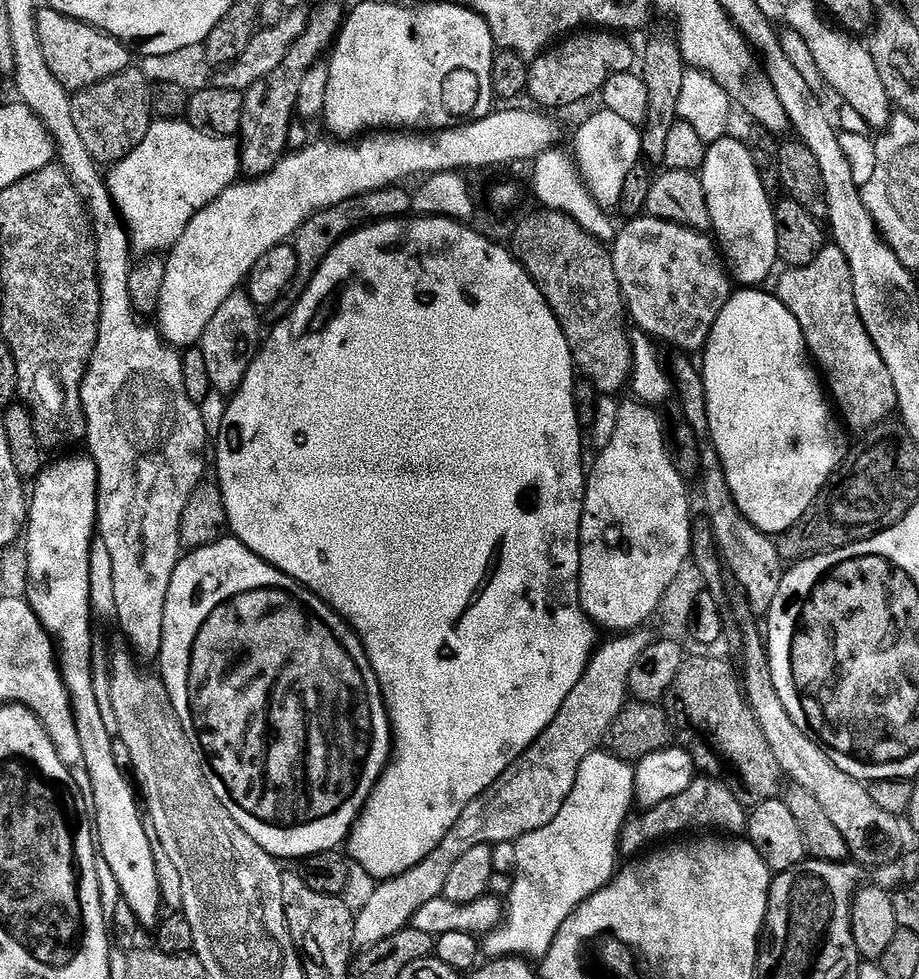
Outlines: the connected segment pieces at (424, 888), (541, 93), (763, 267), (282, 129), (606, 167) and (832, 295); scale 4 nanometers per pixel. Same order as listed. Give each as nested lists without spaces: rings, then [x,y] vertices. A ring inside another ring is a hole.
[[[631,630],[612,638],[609,644],[601,643],[593,652],[592,660],[586,666],[578,686],[574,686],[574,690],[570,690],[562,710],[558,710],[554,722],[548,724],[547,730],[484,793],[478,798],[474,798],[474,802],[470,802],[466,806],[466,810],[462,810],[458,822],[449,830],[446,838],[442,838],[442,842],[438,842],[438,846],[430,855],[422,858],[422,862],[418,862],[418,866],[397,876],[391,876],[388,880],[379,881],[375,885],[377,888],[369,894],[368,901],[361,906],[360,912],[358,908],[354,916],[352,943],[357,949],[363,950],[374,946],[378,942],[390,938],[390,934],[409,927],[414,913],[427,900],[439,897],[443,893],[444,882],[450,874],[454,862],[458,862],[458,858],[462,858],[462,854],[466,854],[466,850],[474,850],[474,846],[479,844],[493,846],[508,841],[515,842],[521,836],[546,826],[555,818],[558,810],[562,810],[568,795],[574,790],[574,782],[578,778],[578,770],[582,766],[582,762],[586,762],[588,755],[597,751],[605,743],[614,718],[618,718],[618,714],[629,699],[628,679],[631,667],[634,666],[635,659],[654,640],[653,635],[644,631],[648,630]]]
[[[584,30],[579,34],[572,34],[561,39],[555,46],[541,52],[528,66],[527,99],[532,99],[536,103],[533,105],[544,110],[552,110],[548,108],[568,108],[571,104],[582,103],[587,96],[594,95],[595,97],[606,86],[607,80],[613,78],[614,75],[633,71],[638,64],[637,49],[635,52],[622,37],[611,36],[608,32],[611,31]]]
[[[725,138],[709,143],[707,149],[698,175],[706,190],[706,206],[710,206],[711,231],[730,269],[731,279],[740,286],[763,285],[760,283],[778,264],[774,200],[768,197],[760,168],[742,141]]]
[[[324,4],[308,17],[305,32],[294,42],[289,52],[273,71],[258,82],[254,82],[243,93],[244,113],[238,133],[240,166],[249,177],[266,175],[288,152],[287,134],[297,115],[298,90],[306,72],[321,63],[335,45],[340,29],[344,27],[346,8],[340,4]]]
[[[605,108],[588,117],[582,126],[582,134],[576,140],[574,158],[592,197],[605,211],[613,211],[633,174],[638,160],[643,157],[643,133],[637,126]]]
[[[826,246],[818,258],[804,268],[784,270],[774,292],[802,325],[802,334],[806,334],[806,339],[815,349],[820,371],[838,398],[838,410],[848,415],[854,433],[864,434],[885,423],[889,412],[895,413],[898,406],[889,393],[884,394],[886,373],[883,367],[878,366],[872,339],[858,314],[846,254],[842,254],[840,248]]]

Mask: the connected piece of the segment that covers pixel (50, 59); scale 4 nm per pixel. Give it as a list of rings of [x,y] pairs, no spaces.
[[[41,7],[36,17],[36,25],[40,27],[40,45],[42,54],[46,54],[46,66],[50,66],[54,78],[58,78],[58,82],[69,90],[77,86],[96,84],[124,72],[133,63],[133,53],[121,41],[99,28],[93,28],[91,24],[70,20],[53,8]]]

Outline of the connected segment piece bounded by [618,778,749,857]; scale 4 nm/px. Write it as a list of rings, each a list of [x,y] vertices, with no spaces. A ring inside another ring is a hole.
[[[696,778],[676,797],[641,811],[641,816],[633,815],[625,820],[624,828],[620,831],[618,852],[621,857],[635,857],[645,851],[643,848],[651,840],[660,840],[663,836],[676,836],[679,832],[690,831],[691,828],[709,828],[712,831],[709,833],[712,834],[740,834],[748,824],[748,812],[749,809],[741,802],[740,797],[723,779]]]

